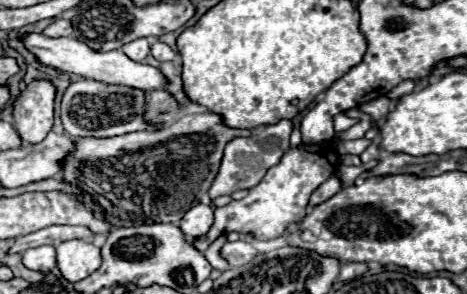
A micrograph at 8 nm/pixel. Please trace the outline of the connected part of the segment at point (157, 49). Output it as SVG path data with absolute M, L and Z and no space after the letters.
M156 41L156 43L152 43L152 47L150 47L152 51L152 55L158 59L158 61L172 61L174 57L176 57L176 53L166 45L166 43L162 43L162 41Z

